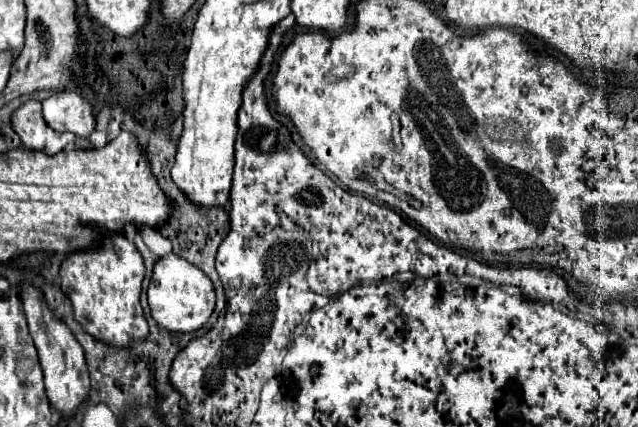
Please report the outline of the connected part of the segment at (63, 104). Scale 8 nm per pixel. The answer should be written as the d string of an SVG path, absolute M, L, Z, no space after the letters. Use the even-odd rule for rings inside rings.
M74 87L50 95L42 101L42 107L44 119L54 131L70 131L76 137L88 137L96 127L92 105Z

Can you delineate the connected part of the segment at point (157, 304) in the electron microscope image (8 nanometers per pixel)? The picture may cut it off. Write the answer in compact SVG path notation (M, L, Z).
M168 253L154 265L152 281L148 285L148 303L154 321L168 331L196 331L214 311L214 287L204 271L188 263L186 259Z

